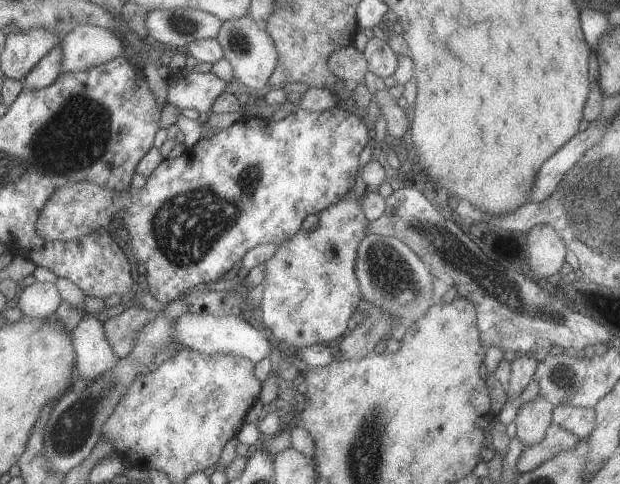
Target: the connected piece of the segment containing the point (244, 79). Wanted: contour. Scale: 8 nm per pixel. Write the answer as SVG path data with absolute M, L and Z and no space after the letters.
M251 16L234 20L225 20L216 37L224 51L224 58L231 64L235 82L241 82L249 92L260 94L267 90L268 81L275 71L278 51L265 26L256 22Z

